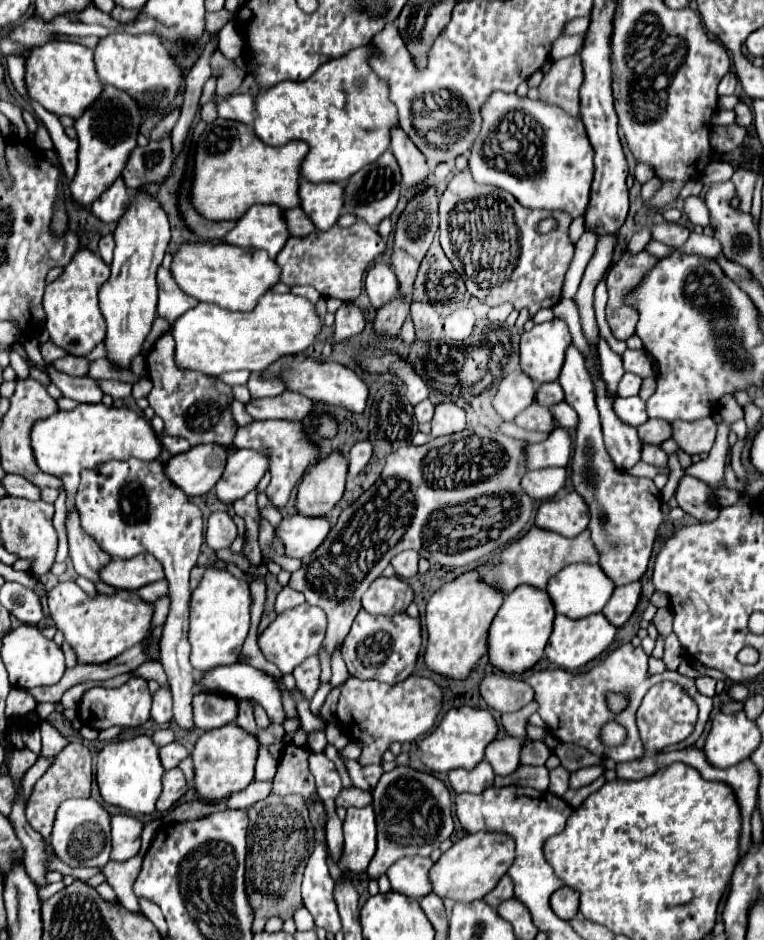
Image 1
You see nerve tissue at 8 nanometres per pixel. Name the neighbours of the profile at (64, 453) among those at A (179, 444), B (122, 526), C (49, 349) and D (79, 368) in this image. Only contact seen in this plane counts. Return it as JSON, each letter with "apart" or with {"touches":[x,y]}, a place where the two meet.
{"A":{"touches":[161,442]},"B":{"touches":[104,462]},"C":"apart","D":"apart"}

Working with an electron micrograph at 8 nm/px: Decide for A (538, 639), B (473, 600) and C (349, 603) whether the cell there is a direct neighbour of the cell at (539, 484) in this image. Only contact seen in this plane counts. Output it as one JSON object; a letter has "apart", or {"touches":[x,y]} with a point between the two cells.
{"A":"apart","B":"apart","C":{"touches":[524,491]}}

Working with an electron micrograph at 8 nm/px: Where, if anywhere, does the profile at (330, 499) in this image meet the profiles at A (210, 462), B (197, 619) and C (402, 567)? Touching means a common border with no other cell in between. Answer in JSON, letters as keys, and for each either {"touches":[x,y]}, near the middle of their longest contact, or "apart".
{"A":"apart","B":"apart","C":"apart"}

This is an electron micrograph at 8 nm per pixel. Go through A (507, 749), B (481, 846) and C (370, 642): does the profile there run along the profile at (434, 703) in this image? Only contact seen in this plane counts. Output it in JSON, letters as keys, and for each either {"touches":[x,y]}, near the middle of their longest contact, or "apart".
{"A":"apart","B":"apart","C":{"touches":[381,681]}}

